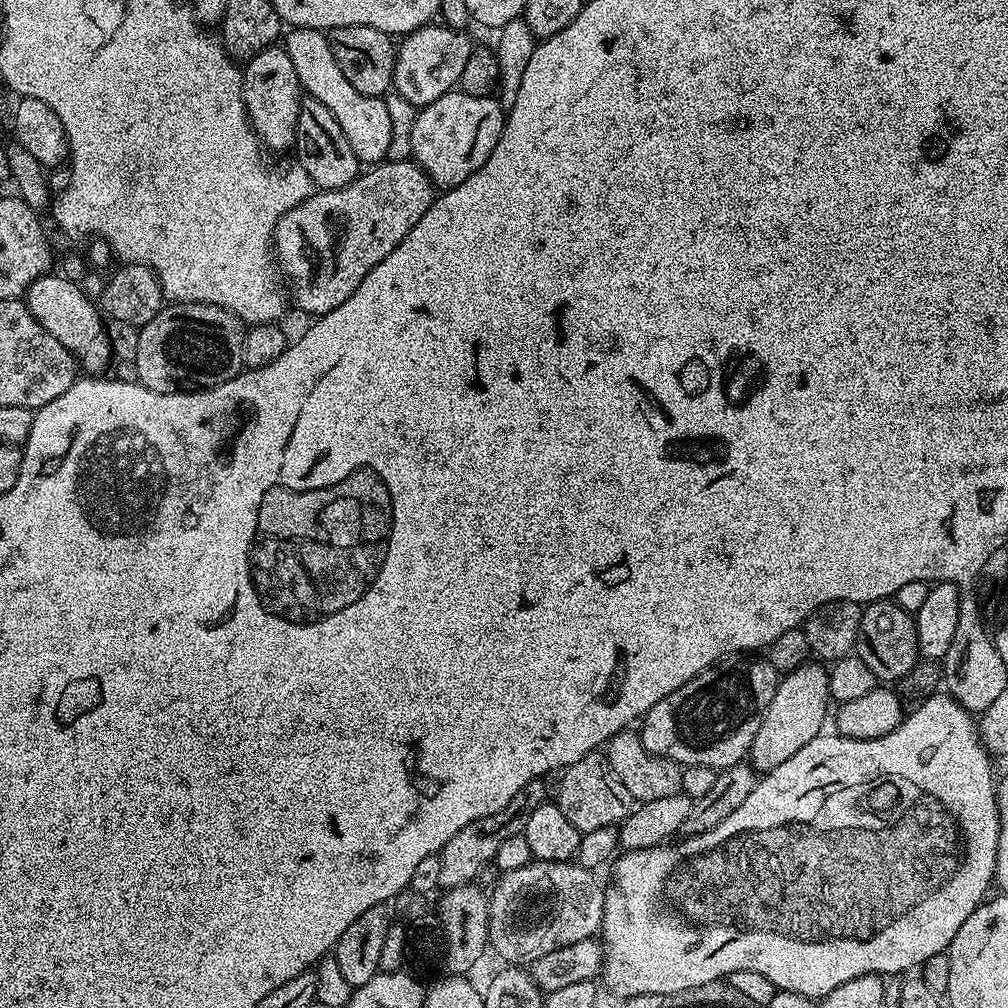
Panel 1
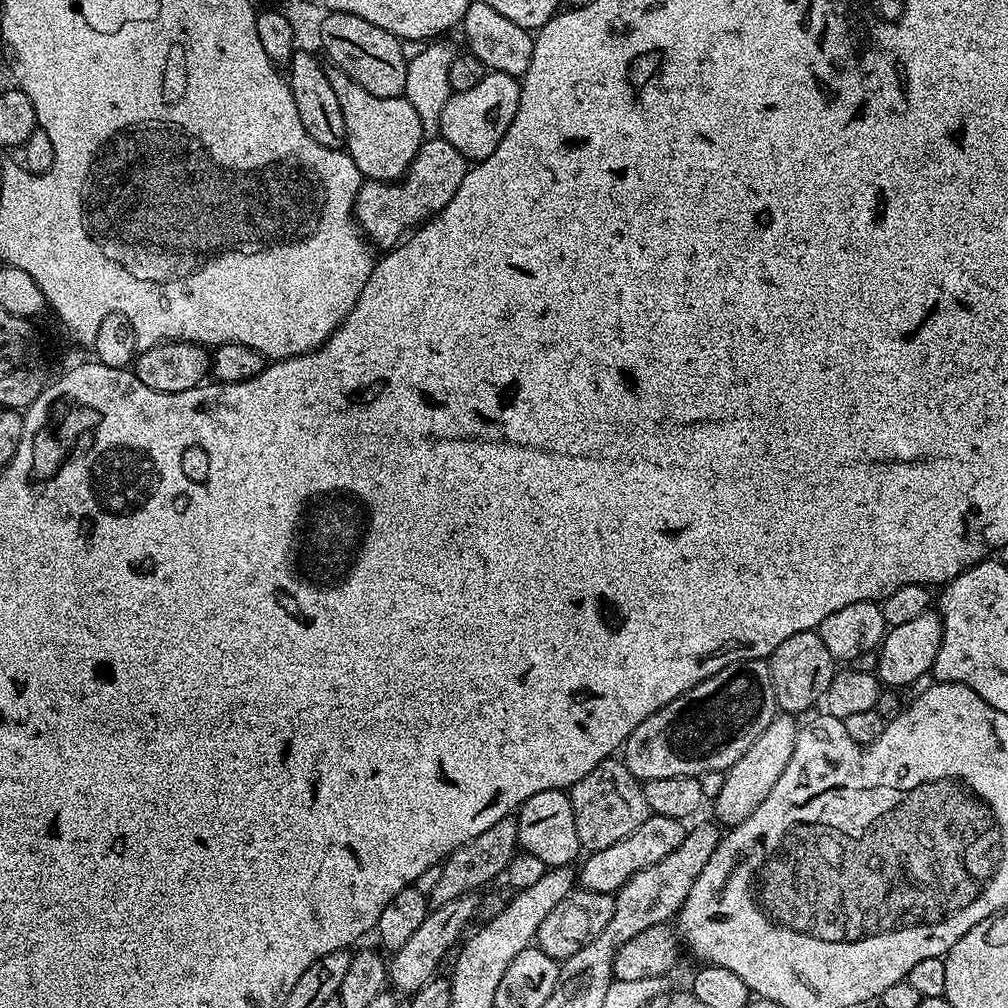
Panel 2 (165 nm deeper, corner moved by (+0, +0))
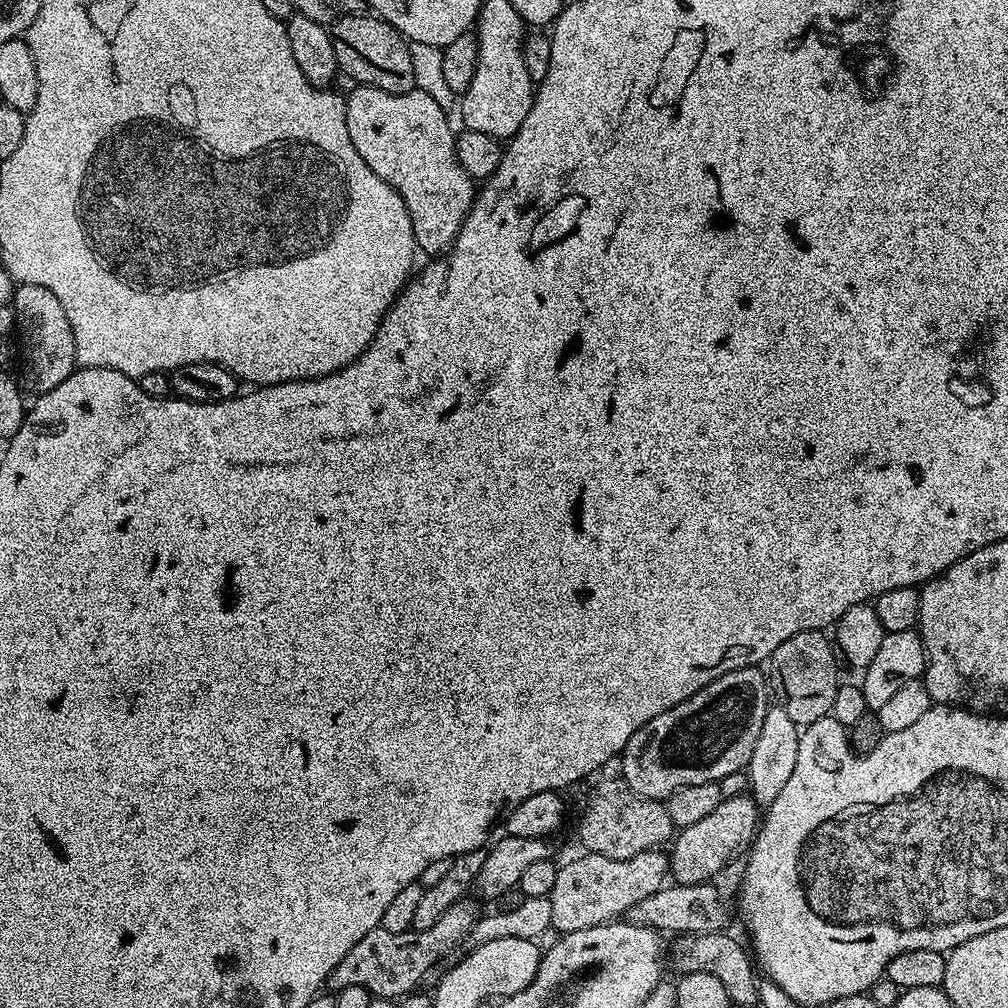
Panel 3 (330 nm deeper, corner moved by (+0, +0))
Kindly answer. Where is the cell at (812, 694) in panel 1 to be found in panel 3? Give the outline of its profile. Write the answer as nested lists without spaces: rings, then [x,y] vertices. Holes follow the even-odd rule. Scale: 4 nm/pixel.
[[[751,795],[721,799],[708,817],[675,833],[670,844],[671,879],[676,884],[703,884],[716,878],[712,876],[718,875],[731,860],[739,861],[751,848],[761,819],[761,809]]]

